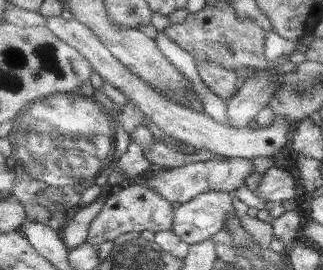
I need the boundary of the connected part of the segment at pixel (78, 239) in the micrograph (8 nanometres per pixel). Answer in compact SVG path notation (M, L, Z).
M95 200L91 205L84 206L83 210L76 212L63 232L63 239L69 250L80 248L90 239L90 229L98 215L102 212L102 201Z

